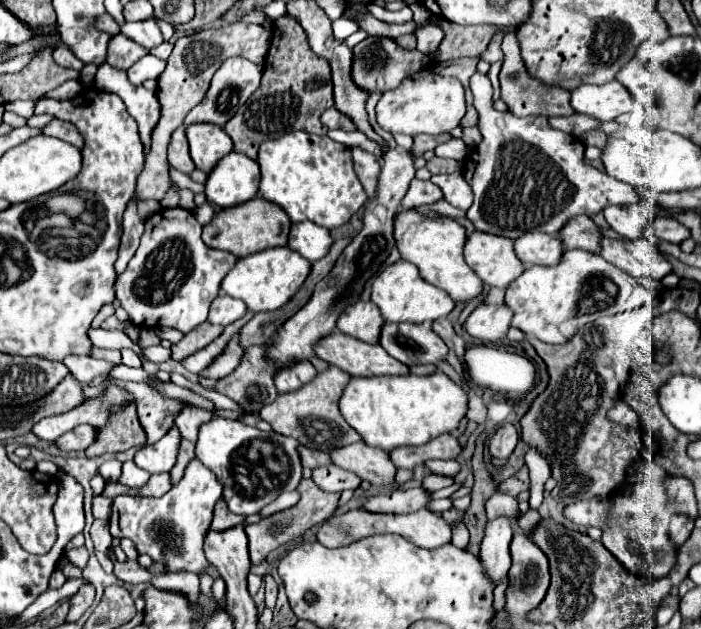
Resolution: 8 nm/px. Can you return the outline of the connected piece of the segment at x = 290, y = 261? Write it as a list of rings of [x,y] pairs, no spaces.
[[[274,247],[238,259],[234,269],[224,277],[220,289],[234,299],[242,299],[246,307],[254,313],[276,311],[296,295],[308,273],[310,273],[310,263],[304,257],[300,257],[296,251],[288,247]]]

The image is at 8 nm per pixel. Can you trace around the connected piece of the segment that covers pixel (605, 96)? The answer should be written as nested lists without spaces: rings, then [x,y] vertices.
[[[608,81],[604,85],[580,85],[570,93],[570,105],[574,111],[604,123],[632,111],[632,97],[624,85]]]

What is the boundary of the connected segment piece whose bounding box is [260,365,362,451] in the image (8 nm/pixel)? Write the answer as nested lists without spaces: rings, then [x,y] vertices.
[[[330,365],[326,371],[318,373],[310,383],[306,383],[302,389],[280,393],[274,403],[266,405],[260,411],[260,417],[268,421],[276,433],[294,437],[300,445],[306,445],[310,449],[330,451],[360,441],[362,437],[344,421],[344,417],[338,411],[338,399],[348,381],[350,381],[348,373]]]

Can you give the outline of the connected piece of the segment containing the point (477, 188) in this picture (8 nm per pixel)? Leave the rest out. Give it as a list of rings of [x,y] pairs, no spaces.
[[[482,73],[470,79],[474,107],[478,111],[478,129],[482,141],[468,157],[468,185],[474,191],[474,203],[466,217],[478,231],[516,239],[526,231],[556,235],[574,215],[592,215],[608,205],[638,203],[632,185],[616,181],[606,173],[584,163],[584,145],[580,139],[550,127],[548,117],[516,117],[498,113],[492,107],[492,85]]]

